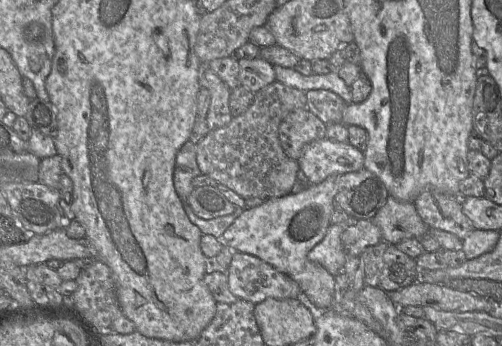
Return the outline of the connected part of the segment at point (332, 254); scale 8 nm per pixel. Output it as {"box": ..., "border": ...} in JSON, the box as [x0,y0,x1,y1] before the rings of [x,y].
{"box":[307,216,358,278],"border":[[[351,216],[342,223],[330,225],[324,238],[307,254],[308,259],[324,267],[335,278],[344,270],[347,258],[342,243],[342,233],[358,220]]]}

